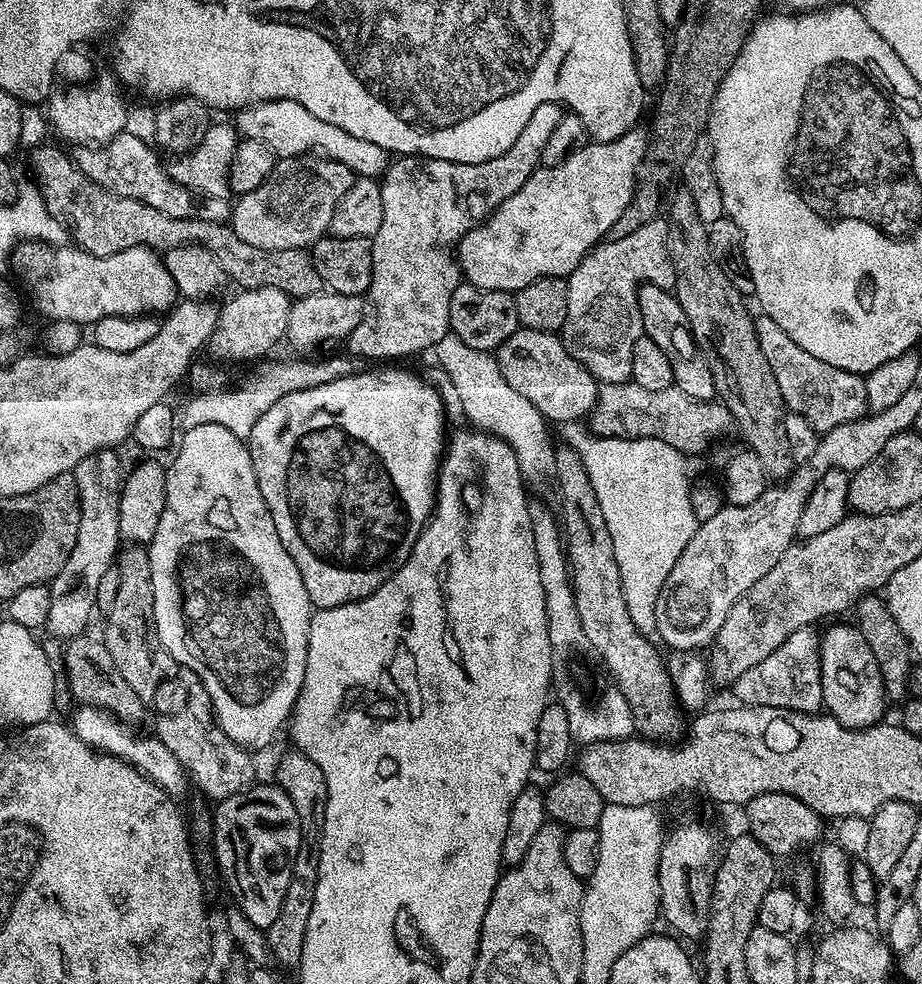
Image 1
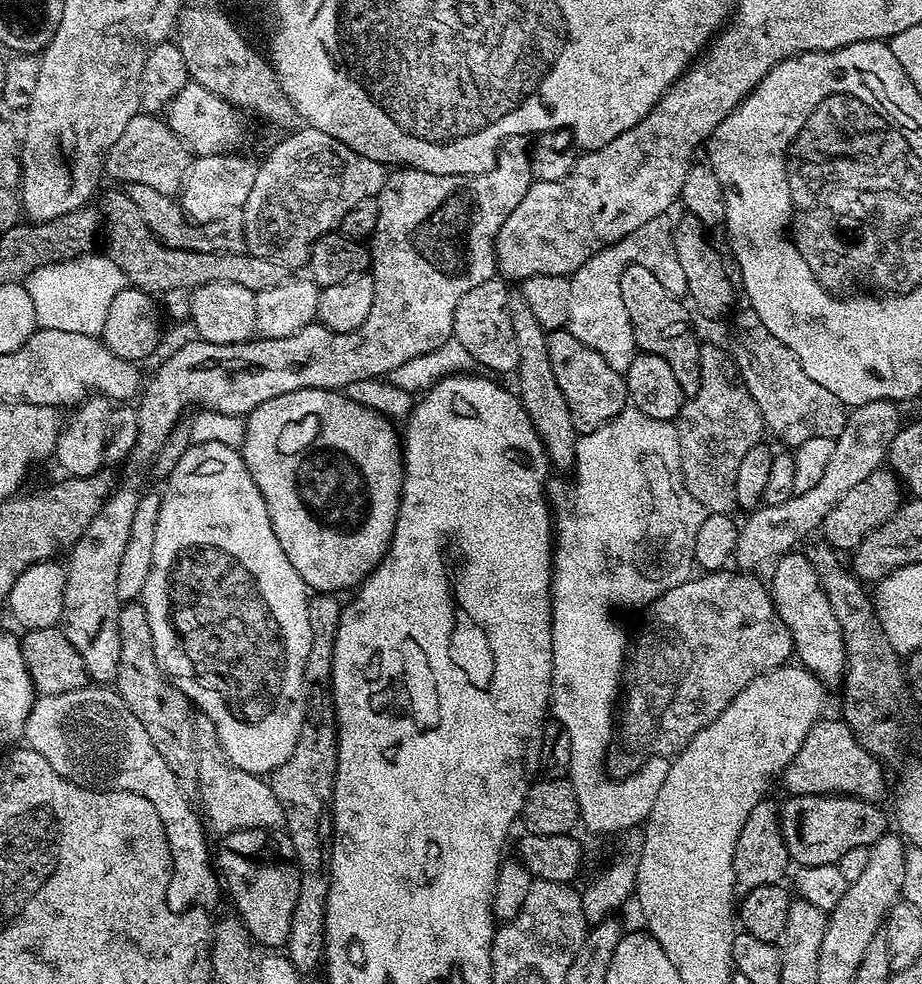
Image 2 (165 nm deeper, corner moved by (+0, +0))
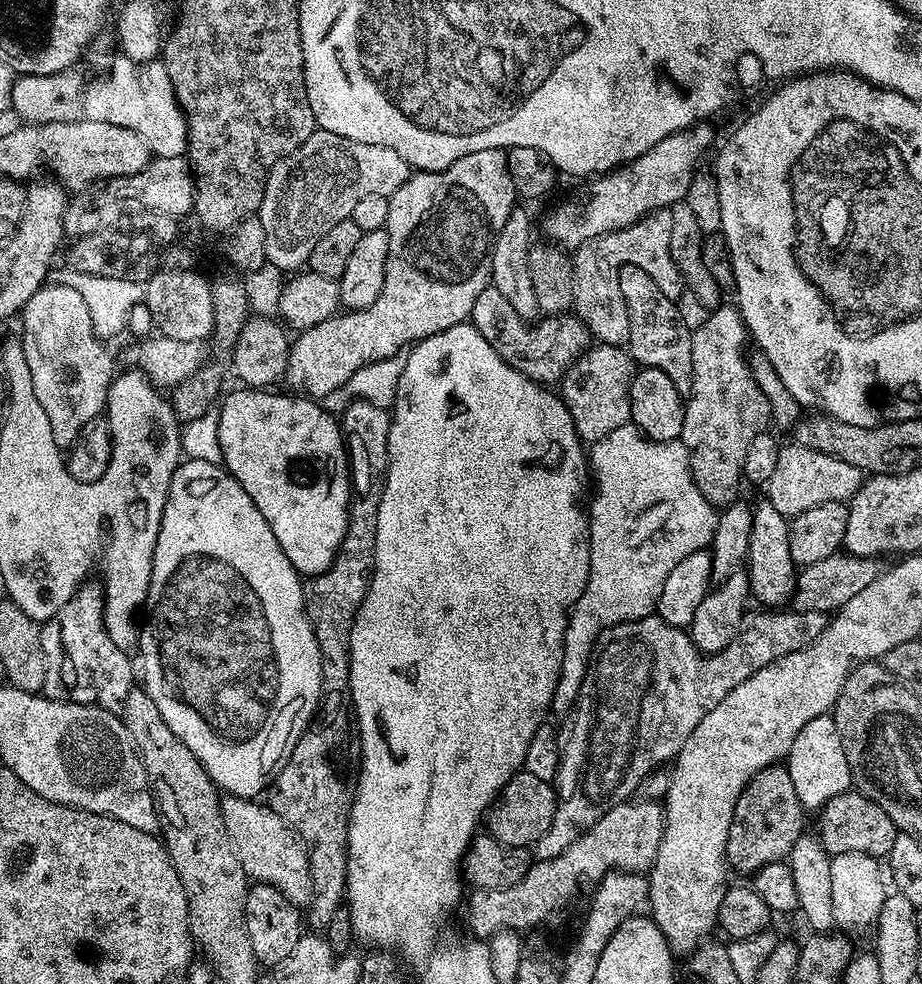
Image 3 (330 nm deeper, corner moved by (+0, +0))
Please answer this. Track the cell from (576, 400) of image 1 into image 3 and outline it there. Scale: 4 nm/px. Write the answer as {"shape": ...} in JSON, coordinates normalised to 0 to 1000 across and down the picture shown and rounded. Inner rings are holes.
{"shape":[[[648,349],[639,352],[617,370],[605,398],[616,414],[618,425],[623,425],[625,440],[630,448],[645,449],[684,428],[683,392],[687,381],[688,367],[684,361],[667,350]]]}

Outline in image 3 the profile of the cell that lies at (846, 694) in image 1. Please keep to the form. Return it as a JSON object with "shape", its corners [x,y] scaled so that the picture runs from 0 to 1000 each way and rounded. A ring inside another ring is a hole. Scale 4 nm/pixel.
{"shape":[[[836,507],[824,508],[816,516],[816,542],[811,556],[811,597],[815,605],[824,616],[850,616],[860,609],[863,600],[866,574],[859,568],[857,547],[855,546],[856,529],[844,522]]]}

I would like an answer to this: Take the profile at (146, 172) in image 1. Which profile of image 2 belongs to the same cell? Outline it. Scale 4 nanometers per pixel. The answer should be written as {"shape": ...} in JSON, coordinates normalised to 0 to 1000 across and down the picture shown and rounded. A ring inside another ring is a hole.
{"shape":[[[140,187],[137,194],[141,205],[145,205],[145,209],[150,209],[150,213],[154,213],[154,222],[165,231],[169,241],[180,250],[193,254],[218,256],[219,258],[266,255],[267,235],[261,214],[241,217],[239,224],[214,228],[205,225],[204,221],[200,218],[198,211],[188,200],[171,197],[171,193],[165,192],[163,189]]]}

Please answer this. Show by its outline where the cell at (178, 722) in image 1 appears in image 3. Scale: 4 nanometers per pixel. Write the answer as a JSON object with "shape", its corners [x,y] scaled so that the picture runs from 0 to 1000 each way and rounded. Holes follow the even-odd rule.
{"shape":[[[240,808],[239,822],[241,831],[245,835],[245,843],[258,864],[258,876],[262,876],[262,884],[268,888],[270,895],[280,898],[295,898],[309,913],[322,921],[333,921],[338,917],[338,889],[334,875],[334,861],[324,846],[320,846],[293,819],[286,821],[277,812],[268,809]]]}

